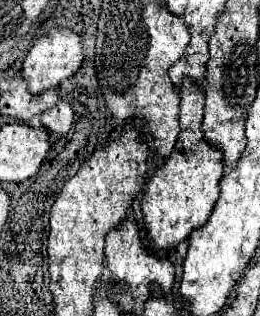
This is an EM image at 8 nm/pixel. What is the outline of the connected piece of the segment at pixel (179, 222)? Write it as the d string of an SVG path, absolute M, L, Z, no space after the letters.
M185 80L181 84L181 132L169 158L159 166L147 180L141 208L145 216L147 236L155 248L175 248L179 242L187 240L189 234L207 222L209 212L219 196L219 180L223 176L221 150L213 144L205 144L205 134L201 132L205 92L201 84Z

